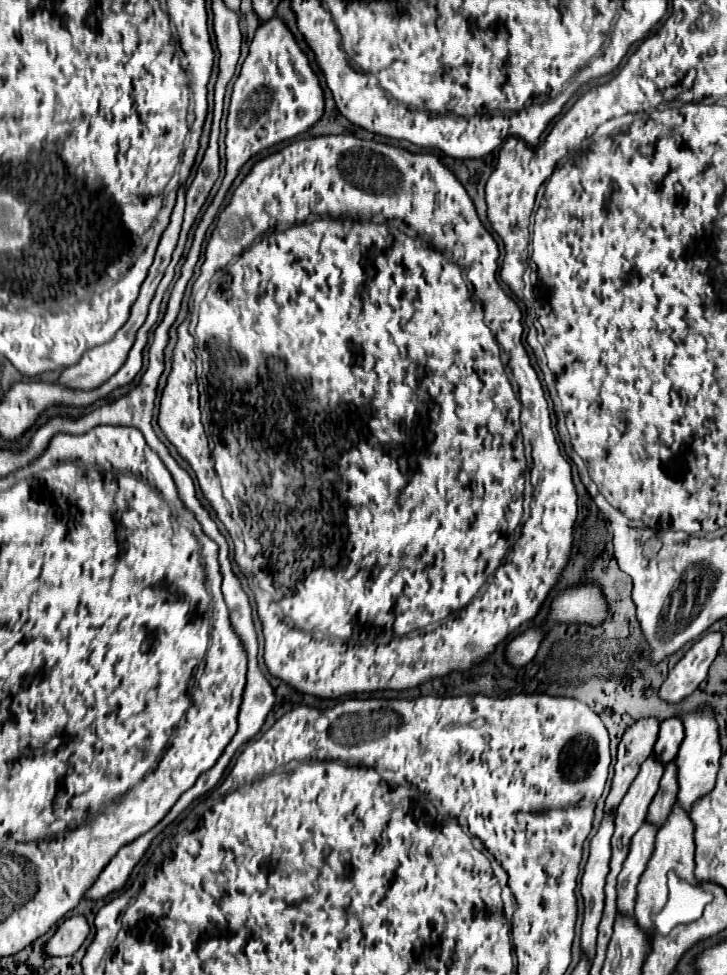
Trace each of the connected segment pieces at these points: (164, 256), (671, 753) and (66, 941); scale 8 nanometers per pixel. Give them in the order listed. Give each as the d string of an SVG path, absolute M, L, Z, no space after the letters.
M180 187L180 191L178 191L178 201L176 201L176 207L174 207L174 211L172 211L170 225L166 227L166 231L164 231L164 235L162 235L162 241L160 241L160 245L158 245L154 263L152 263L152 267L150 267L150 273L148 273L146 281L144 281L142 287L140 287L140 295L138 295L138 299L136 299L136 303L134 303L134 307L132 307L130 319L122 325L122 331L118 331L118 335L116 335L110 343L104 343L104 345L100 345L100 347L94 347L92 351L86 351L86 355L80 359L78 365L64 369L64 373L62 373L60 379L58 379L60 383L70 385L70 387L78 387L78 389L94 389L94 387L102 385L104 381L108 381L108 379L122 367L122 363L124 363L126 357L128 357L128 351L130 351L132 345L134 345L134 339L136 339L138 329L140 329L142 323L146 321L148 305L150 305L150 301L152 301L152 297L154 297L154 293L156 293L158 283L160 283L162 277L164 277L164 271L166 271L166 267L168 267L168 263L170 263L170 257L172 257L172 251L174 251L176 243L178 243L178 233L180 233L180 225L182 225L182 215L184 215L184 187Z
M666 719L666 723L660 723L660 735L654 745L654 753L662 763L668 763L676 757L678 747L684 739L684 725L682 719Z
M74 915L74 917L66 919L58 927L54 937L46 943L46 953L50 957L74 955L80 949L80 945L86 941L88 935L90 935L90 925L88 925L86 917L84 915Z

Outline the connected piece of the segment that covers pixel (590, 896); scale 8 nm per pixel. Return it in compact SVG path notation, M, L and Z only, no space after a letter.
M614 811L604 813L598 833L590 841L590 855L582 875L580 893L584 897L584 923L582 923L582 951L594 957L598 923L604 911L604 885L610 873L610 837L614 833Z

